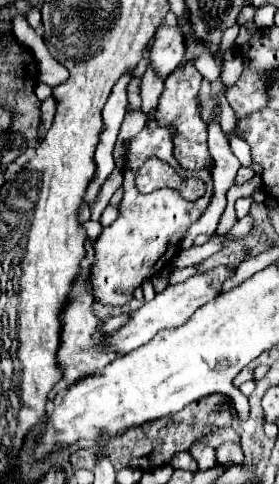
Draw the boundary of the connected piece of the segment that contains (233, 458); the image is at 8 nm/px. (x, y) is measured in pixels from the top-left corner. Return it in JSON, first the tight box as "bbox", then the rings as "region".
{"bbox":[216,442,244,466],"region":[[[226,442],[216,448],[216,464],[230,466],[230,464],[242,464],[244,462],[244,452],[238,444]]]}

